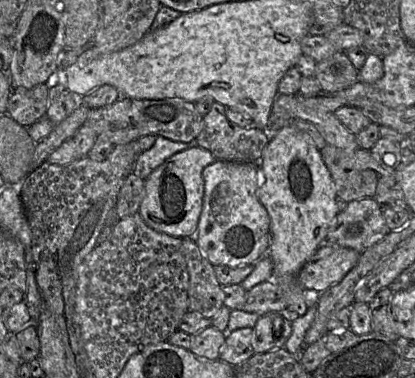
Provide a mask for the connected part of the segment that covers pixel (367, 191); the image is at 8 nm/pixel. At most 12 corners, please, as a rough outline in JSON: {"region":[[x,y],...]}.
{"region":[[327,144],[320,153],[347,203],[398,188],[370,150]]}

